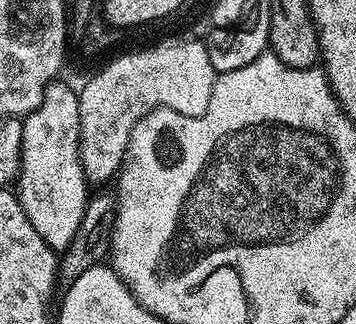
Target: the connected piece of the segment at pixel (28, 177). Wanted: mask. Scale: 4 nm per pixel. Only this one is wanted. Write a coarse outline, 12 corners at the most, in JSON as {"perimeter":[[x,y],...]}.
{"perimeter":[[49,83],[23,116],[20,204],[57,253],[90,198],[80,96]]}

